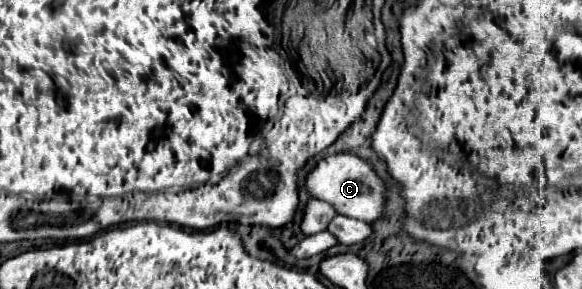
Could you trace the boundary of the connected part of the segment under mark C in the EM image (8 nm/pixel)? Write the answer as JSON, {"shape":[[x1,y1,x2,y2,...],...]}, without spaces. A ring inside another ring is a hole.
{"shape":[[337,153,337,155,321,159,317,163,317,167,313,169,313,173,309,175,307,187,315,199,323,199,323,201,335,205,335,209,341,215,361,219,365,223,375,223,377,219,385,217,387,185,375,173,371,163,363,161,361,157,357,157,353,153]]}

